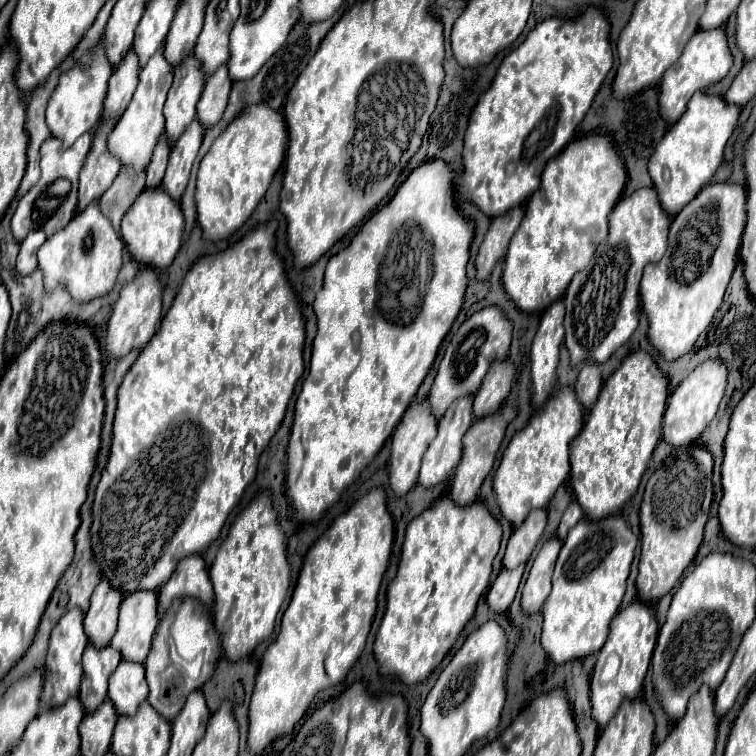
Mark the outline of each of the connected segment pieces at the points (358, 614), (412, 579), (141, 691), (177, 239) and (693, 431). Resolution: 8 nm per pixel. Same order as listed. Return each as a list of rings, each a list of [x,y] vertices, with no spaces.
[[[376,487],[362,499],[358,499],[344,515],[340,515],[306,553],[290,605],[282,615],[280,633],[276,641],[266,649],[256,677],[256,687],[250,701],[248,731],[248,749],[252,755],[260,755],[264,747],[276,737],[292,733],[294,725],[302,719],[316,693],[326,687],[338,685],[360,657],[376,613],[378,589],[390,563],[392,541],[394,521],[386,507],[386,493],[382,487]]]
[[[448,493],[436,499],[420,517],[410,521],[402,547],[400,567],[388,587],[388,605],[374,643],[374,653],[384,675],[396,675],[402,683],[416,685],[442,663],[464,625],[472,619],[480,595],[490,585],[492,561],[498,553],[500,539],[502,529],[498,521],[480,501],[468,507],[456,507]]]
[[[122,661],[112,673],[108,697],[116,705],[118,715],[134,715],[138,703],[148,697],[144,665]]]
[[[156,187],[156,191],[144,189],[126,211],[120,223],[120,235],[138,263],[154,269],[166,269],[174,261],[184,237],[182,209],[162,187]]]
[[[706,359],[674,389],[674,393],[670,395],[668,407],[664,411],[664,419],[662,419],[662,439],[668,445],[672,447],[688,445],[702,435],[706,425],[714,419],[718,405],[724,397],[726,375],[728,375],[728,369],[724,367],[722,359]]]

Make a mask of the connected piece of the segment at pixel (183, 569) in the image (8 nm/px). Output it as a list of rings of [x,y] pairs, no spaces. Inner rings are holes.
[[[200,555],[184,557],[176,567],[176,571],[172,573],[172,579],[160,589],[158,593],[160,617],[166,613],[166,609],[176,597],[196,597],[208,609],[212,609],[214,591],[212,591],[212,583],[210,583],[204,559]]]

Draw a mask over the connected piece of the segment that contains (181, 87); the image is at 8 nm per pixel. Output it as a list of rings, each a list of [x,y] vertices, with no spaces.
[[[194,55],[174,67],[174,83],[164,105],[166,135],[170,145],[174,145],[182,131],[194,121],[196,103],[202,95],[204,81],[206,75],[200,71],[200,63],[196,63]]]

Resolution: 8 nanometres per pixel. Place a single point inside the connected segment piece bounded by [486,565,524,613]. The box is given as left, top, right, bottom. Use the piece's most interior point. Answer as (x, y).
(501, 594)

